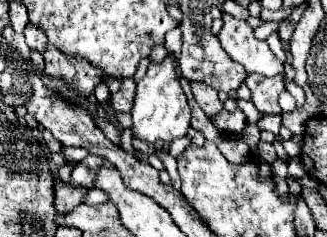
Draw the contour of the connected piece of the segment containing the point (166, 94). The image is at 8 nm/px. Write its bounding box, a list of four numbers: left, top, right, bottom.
[130,54,190,144]

